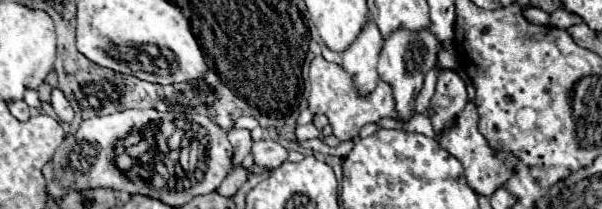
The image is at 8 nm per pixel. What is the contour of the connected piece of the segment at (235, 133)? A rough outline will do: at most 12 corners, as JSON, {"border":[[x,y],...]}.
{"border":[[232,129],[228,141],[234,147],[232,171],[250,153],[250,131]]}

